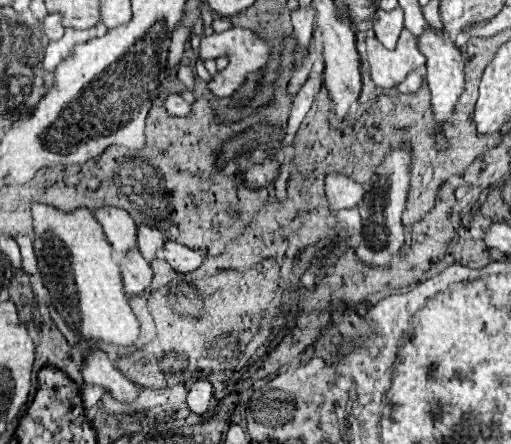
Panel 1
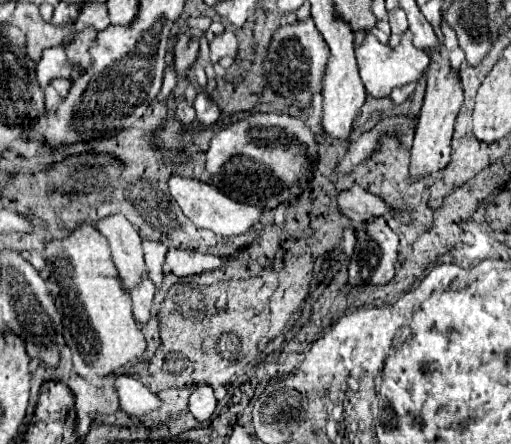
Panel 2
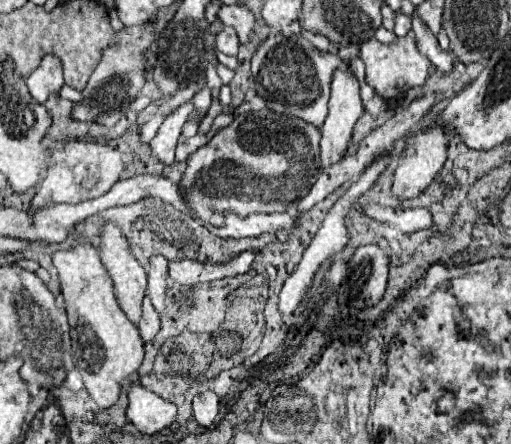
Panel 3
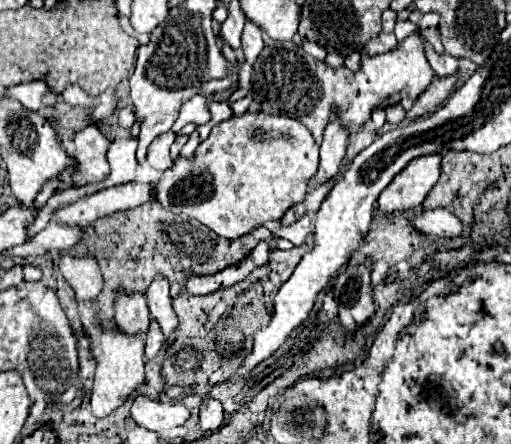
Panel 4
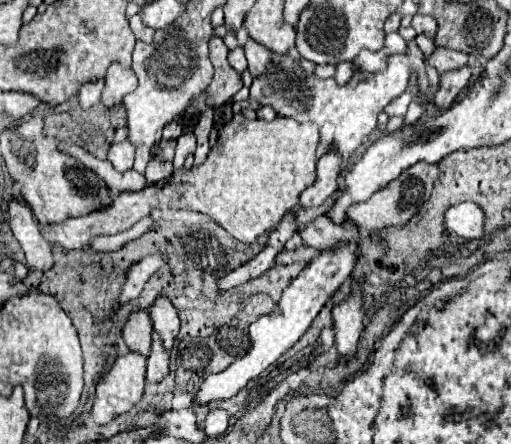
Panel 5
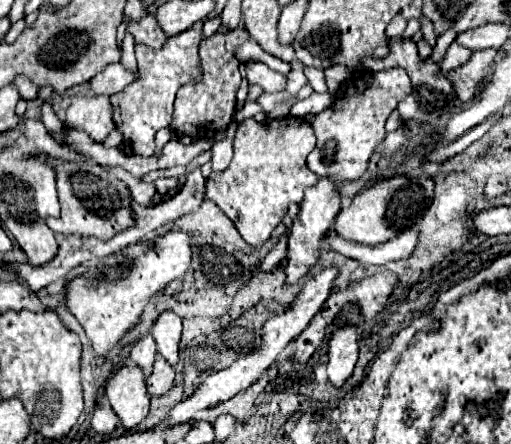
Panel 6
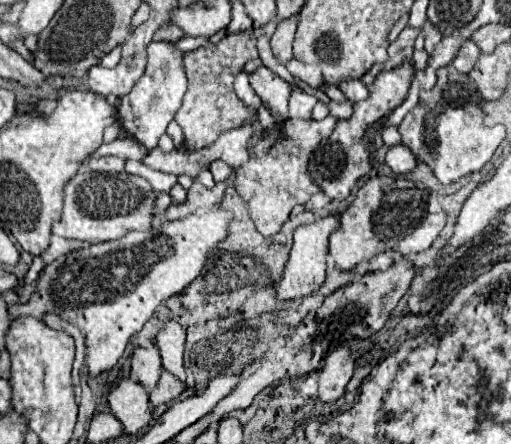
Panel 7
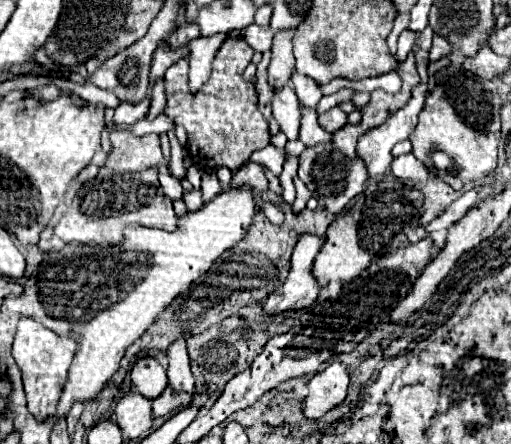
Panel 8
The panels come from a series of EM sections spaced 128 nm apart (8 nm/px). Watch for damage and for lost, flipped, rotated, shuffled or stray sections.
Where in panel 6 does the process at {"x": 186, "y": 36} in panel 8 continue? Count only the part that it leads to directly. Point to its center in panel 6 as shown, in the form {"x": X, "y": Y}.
{"x": 147, "y": 30}

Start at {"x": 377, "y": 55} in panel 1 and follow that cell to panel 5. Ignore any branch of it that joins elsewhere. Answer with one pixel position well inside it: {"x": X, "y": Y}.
{"x": 345, "y": 115}

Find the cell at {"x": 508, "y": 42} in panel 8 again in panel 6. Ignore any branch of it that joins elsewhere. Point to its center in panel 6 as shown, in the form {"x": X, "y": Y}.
{"x": 487, "y": 36}

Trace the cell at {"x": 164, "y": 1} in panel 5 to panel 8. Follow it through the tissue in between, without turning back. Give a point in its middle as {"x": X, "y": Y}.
{"x": 224, "y": 16}

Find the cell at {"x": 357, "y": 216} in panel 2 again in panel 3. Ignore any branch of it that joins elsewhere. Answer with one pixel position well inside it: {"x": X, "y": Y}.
{"x": 409, "y": 221}

